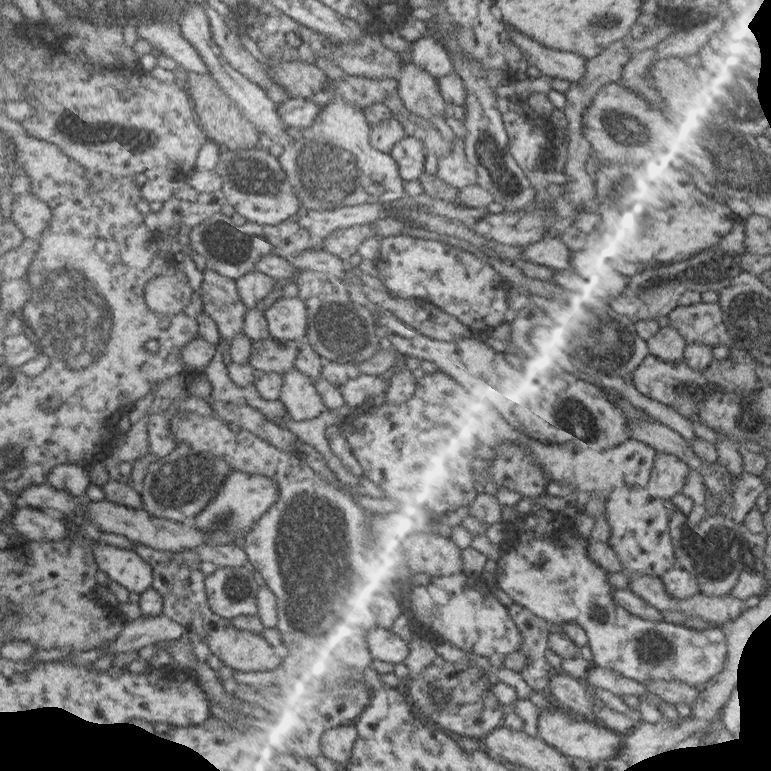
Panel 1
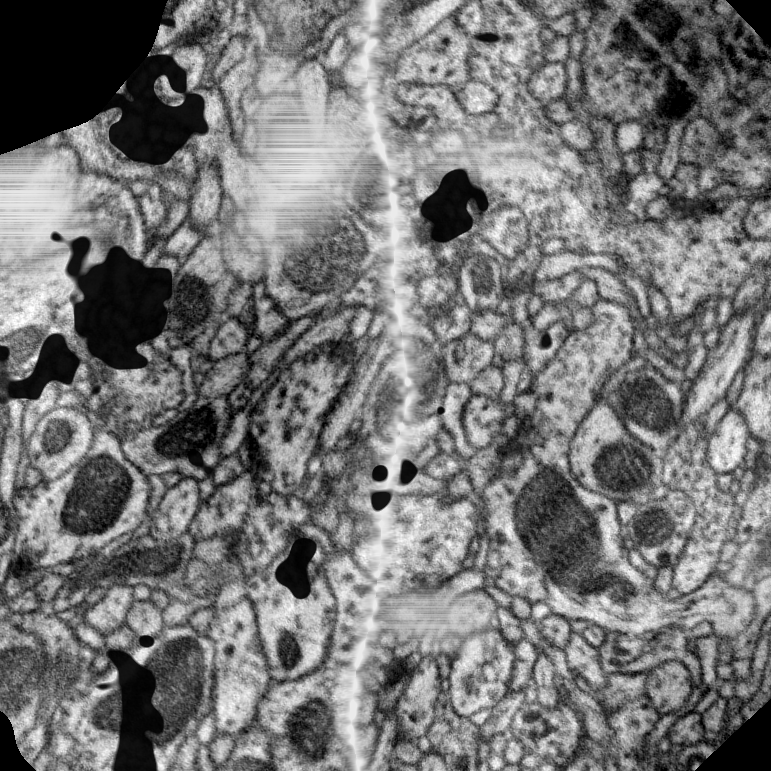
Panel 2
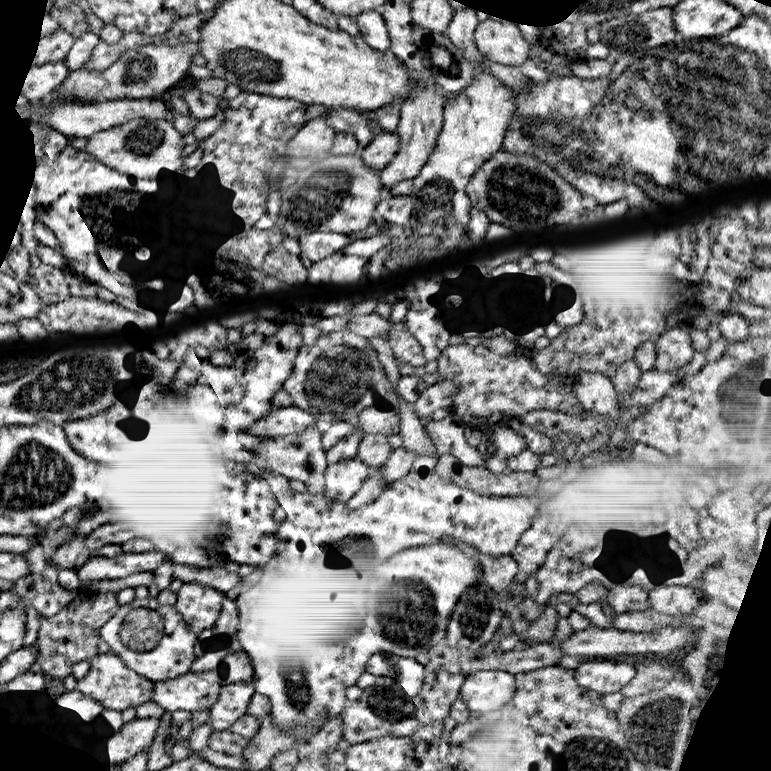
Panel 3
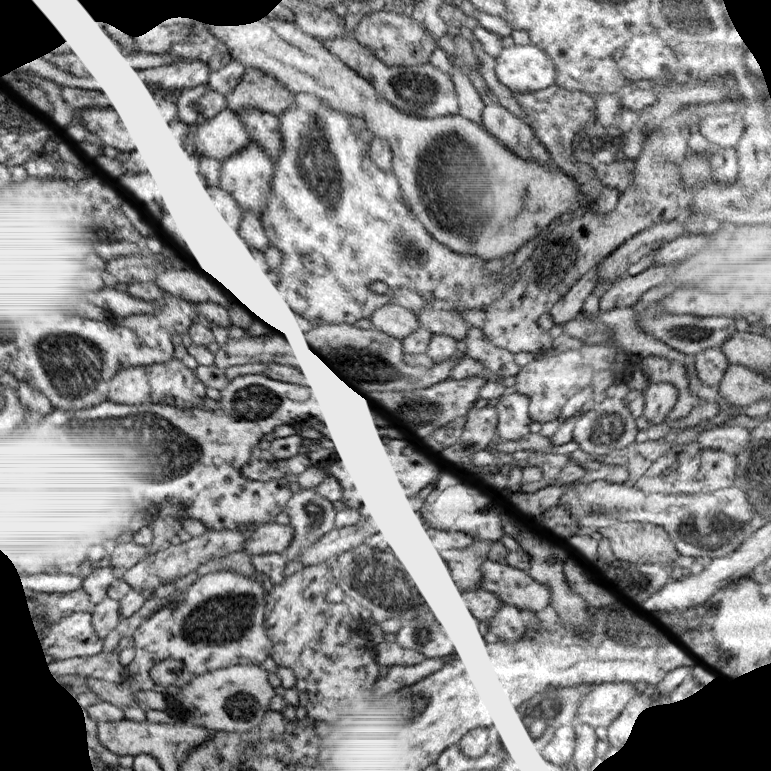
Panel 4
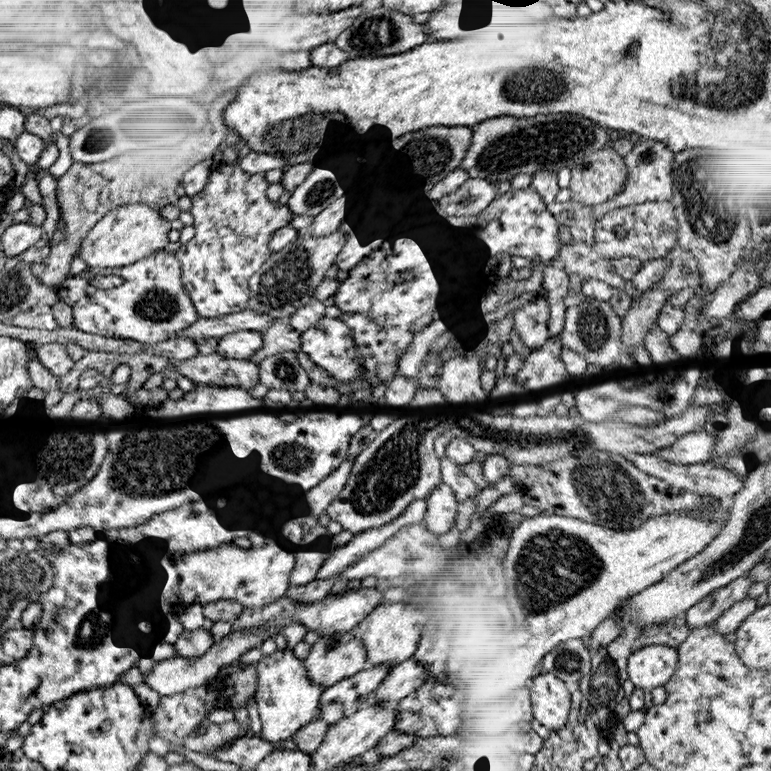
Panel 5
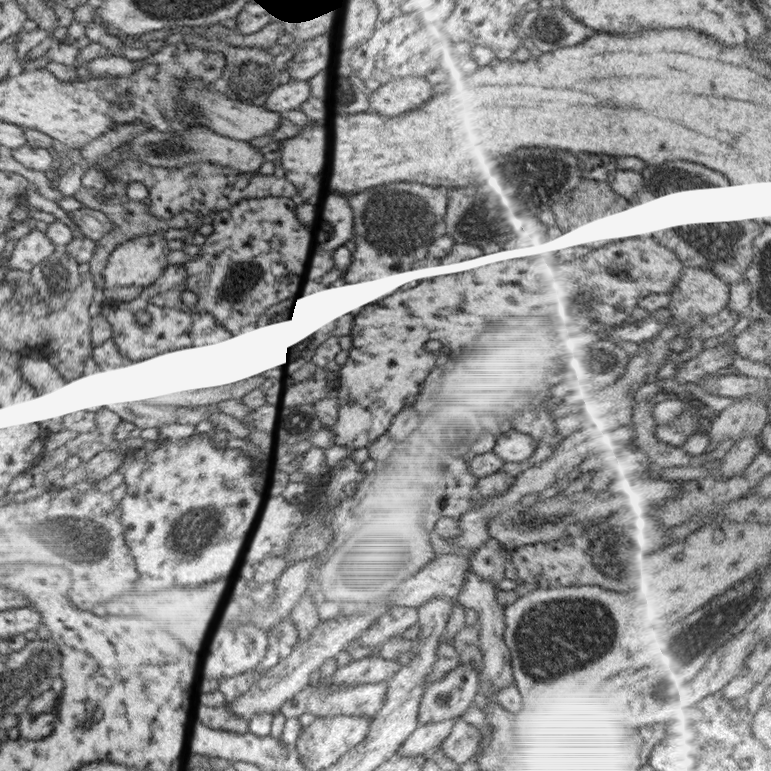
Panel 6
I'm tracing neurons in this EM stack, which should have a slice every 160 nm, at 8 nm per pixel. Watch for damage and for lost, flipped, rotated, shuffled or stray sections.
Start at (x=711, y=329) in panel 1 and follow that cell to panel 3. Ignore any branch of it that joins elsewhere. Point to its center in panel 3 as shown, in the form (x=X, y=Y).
(x=92, y=318)

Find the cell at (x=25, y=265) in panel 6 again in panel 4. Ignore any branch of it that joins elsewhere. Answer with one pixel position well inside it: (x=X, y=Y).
(x=169, y=743)

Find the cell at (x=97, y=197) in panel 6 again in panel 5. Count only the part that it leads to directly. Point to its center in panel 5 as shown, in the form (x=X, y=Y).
(x=85, y=193)

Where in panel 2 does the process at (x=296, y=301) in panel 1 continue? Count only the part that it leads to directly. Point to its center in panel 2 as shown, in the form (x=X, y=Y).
(x=454, y=325)

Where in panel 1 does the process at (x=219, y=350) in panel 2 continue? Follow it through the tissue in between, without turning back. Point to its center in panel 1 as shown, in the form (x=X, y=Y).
(x=455, y=170)

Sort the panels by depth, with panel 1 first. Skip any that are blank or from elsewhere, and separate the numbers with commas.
1, 2, 3, 4, 5, 6

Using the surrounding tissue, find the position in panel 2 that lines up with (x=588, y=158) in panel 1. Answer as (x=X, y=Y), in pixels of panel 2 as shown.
(x=102, y=436)

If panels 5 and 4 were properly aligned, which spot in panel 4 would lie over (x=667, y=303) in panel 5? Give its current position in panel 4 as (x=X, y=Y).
(x=694, y=405)

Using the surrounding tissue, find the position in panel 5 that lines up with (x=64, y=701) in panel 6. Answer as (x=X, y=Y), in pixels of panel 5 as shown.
(x=43, y=623)

